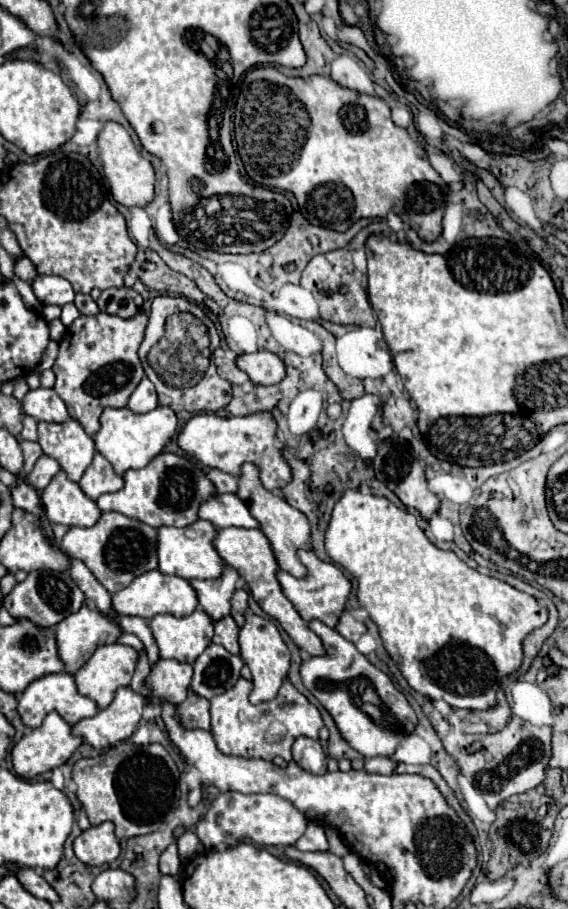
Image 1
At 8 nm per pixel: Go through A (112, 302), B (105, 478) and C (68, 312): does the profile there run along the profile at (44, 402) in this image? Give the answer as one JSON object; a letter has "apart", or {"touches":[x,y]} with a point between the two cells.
{"A":"apart","B":"apart","C":"apart"}

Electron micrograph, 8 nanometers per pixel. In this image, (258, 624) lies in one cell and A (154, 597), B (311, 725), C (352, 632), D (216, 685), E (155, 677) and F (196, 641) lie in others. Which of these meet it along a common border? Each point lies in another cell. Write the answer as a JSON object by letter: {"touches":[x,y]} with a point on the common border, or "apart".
{"A":"apart","B":{"touches":[262,701]},"C":"apart","D":{"touches":[242,659]},"E":"apart","F":"apart"}

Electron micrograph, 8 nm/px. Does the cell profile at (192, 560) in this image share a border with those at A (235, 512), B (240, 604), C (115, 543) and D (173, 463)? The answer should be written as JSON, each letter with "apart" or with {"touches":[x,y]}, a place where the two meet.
{"A":{"touches":[209,521]},"B":"apart","C":{"touches":[155,549]},"D":{"touches":[178,526]}}

